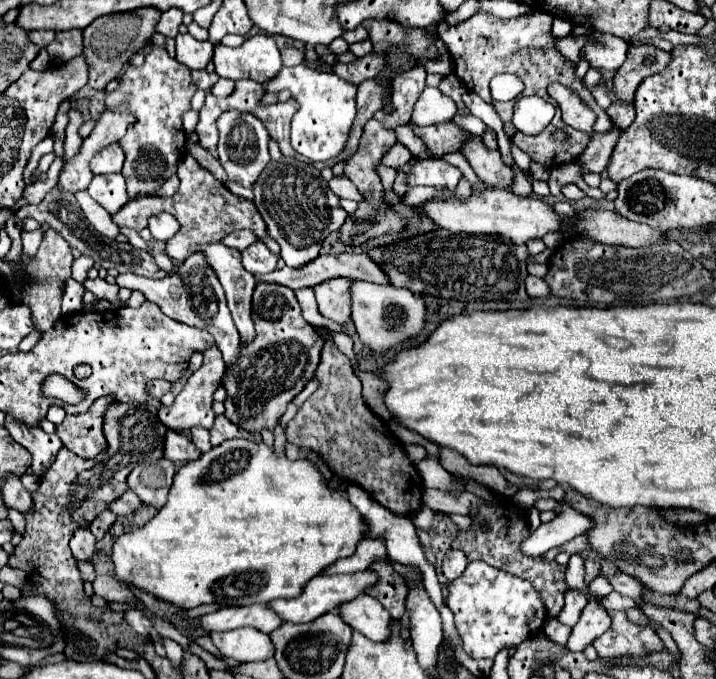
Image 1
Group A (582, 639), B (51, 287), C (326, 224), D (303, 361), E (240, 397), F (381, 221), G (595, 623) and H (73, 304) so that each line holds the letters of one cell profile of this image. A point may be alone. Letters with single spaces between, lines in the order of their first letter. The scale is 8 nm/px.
A G
B
C
D E
F
H

